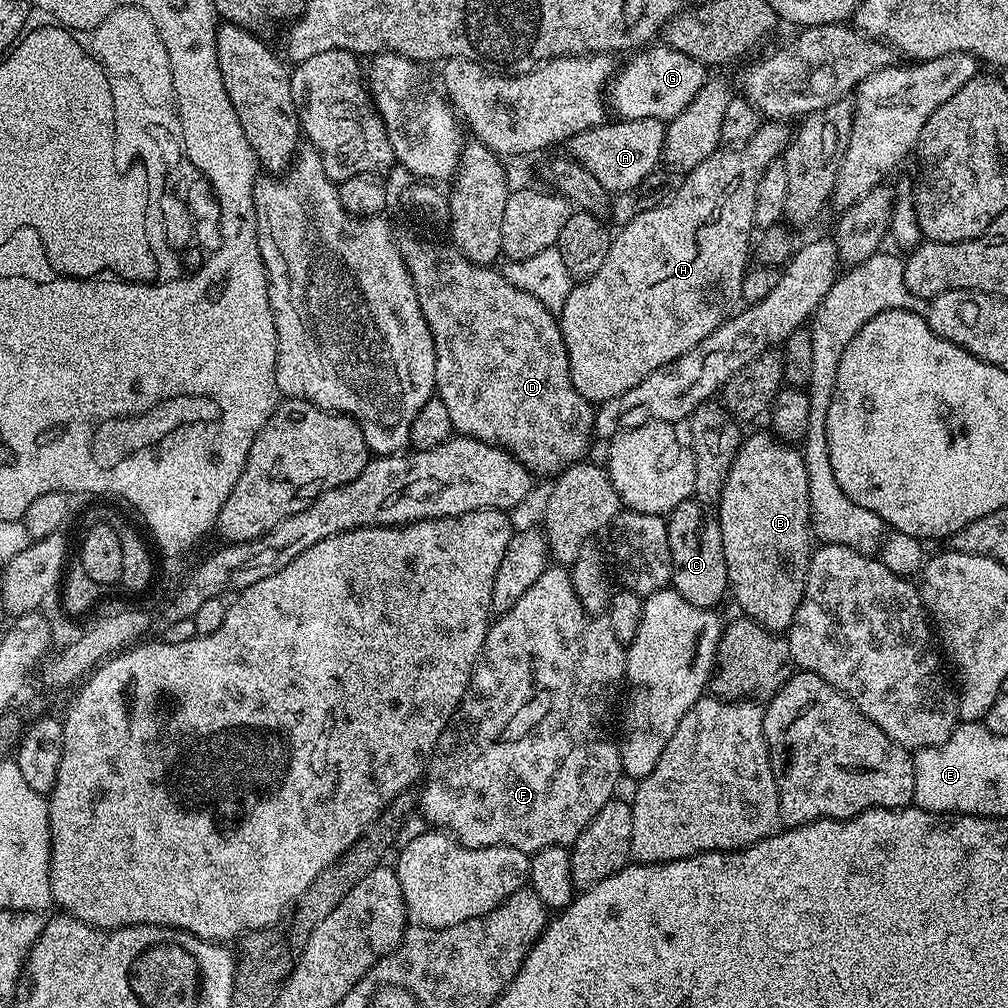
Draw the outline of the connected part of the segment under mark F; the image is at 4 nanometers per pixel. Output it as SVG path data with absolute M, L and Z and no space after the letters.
M548 567L539 576L538 582L534 582L534 586L530 586L530 590L526 590L526 594L522 594L522 598L518 598L514 606L510 606L510 610L499 613L491 621L484 650L480 653L475 670L472 671L466 694L446 730L442 730L434 746L432 759L428 762L428 771L422 777L424 788L419 789L419 811L424 811L425 818L432 823L429 825L451 834L467 848L513 848L531 854L555 844L571 846L578 834L586 830L594 814L598 814L598 810L602 810L602 806L606 806L606 802L613 799L614 784L622 775L618 736L617 733L616 736L612 733L612 711L616 708L616 699L619 696L621 699L625 684L626 648L618 642L618 638L614 638L610 622L603 615L592 615L583 608L574 590L572 573L567 567Z

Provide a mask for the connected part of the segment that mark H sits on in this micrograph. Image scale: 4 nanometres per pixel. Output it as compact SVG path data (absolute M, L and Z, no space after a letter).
M784 122L761 123L760 129L739 147L725 147L723 150L715 152L710 158L706 158L706 162L694 166L694 170L686 173L682 186L674 195L655 204L653 208L646 209L642 214L638 214L638 218L634 218L634 222L623 225L613 235L610 254L606 254L606 262L602 262L598 274L594 274L589 280L573 283L570 298L566 298L566 306L562 306L558 319L562 338L566 342L566 354L570 362L574 390L578 390L578 394L582 394L582 398L599 406L610 398L618 398L618 394L626 394L626 390L638 386L638 382L642 382L642 378L654 374L654 370L674 362L674 358L682 358L682 354L686 354L686 350L694 350L694 346L698 346L698 342L702 342L702 338L714 334L714 330L718 330L718 326L722 326L725 320L737 311L742 300L742 278L750 267L750 245L754 240L752 223L754 190L758 190L758 182L762 178L766 166L770 166L770 162L777 159L787 148L790 139L790 128L788 127L789 125Z

